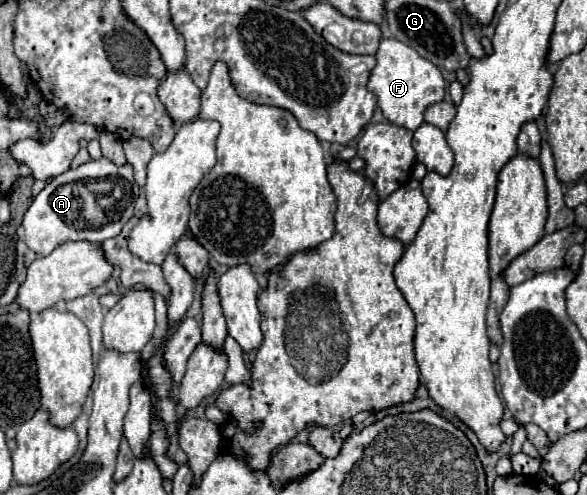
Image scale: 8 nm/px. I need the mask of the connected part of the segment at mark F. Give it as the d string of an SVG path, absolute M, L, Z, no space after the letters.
M382 39L374 57L376 67L370 71L366 87L376 95L378 107L390 123L404 125L406 129L416 131L424 123L424 109L432 105L432 101L444 99L446 81L440 69L398 39Z

